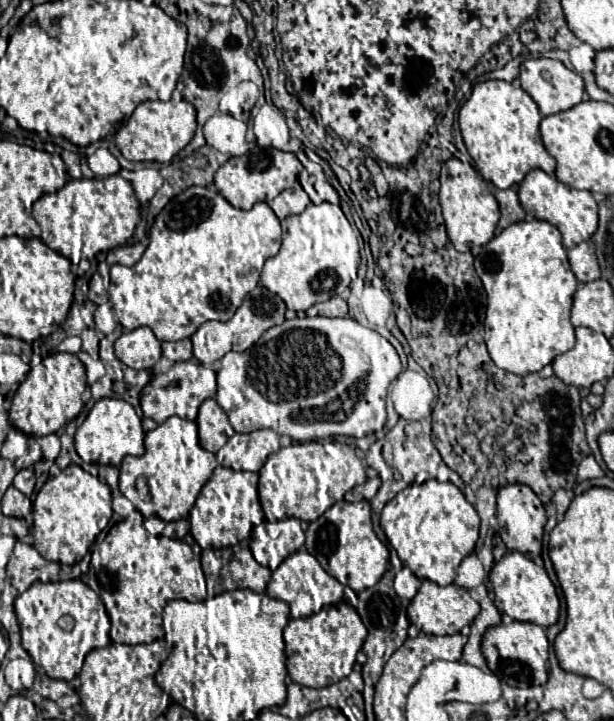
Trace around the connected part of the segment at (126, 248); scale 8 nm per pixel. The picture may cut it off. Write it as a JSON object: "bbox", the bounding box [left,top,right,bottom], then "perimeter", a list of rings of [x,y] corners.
{"bbox":[107,243,145,267],"perimeter":[[[141,243],[123,245],[123,247],[117,247],[117,249],[111,249],[111,251],[109,251],[109,255],[107,255],[107,263],[109,263],[109,265],[119,263],[119,265],[127,265],[127,267],[131,267],[131,265],[135,265],[135,263],[141,259],[143,251],[145,251],[145,247],[143,247]]]}

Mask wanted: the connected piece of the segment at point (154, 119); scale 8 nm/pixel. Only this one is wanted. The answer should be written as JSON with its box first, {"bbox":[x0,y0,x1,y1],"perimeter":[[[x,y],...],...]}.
{"bbox":[115,101,197,161],"perimeter":[[[145,101],[141,103],[129,121],[119,127],[115,141],[125,159],[131,161],[171,161],[195,135],[197,117],[195,107],[187,101]]]}

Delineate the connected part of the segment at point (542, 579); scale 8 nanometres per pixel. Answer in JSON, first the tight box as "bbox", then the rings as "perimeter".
{"bbox":[489,551,559,627],"perimeter":[[[511,551],[505,553],[505,557],[495,563],[489,575],[495,591],[495,607],[499,613],[509,615],[515,621],[529,621],[541,627],[551,627],[559,619],[559,597],[555,591],[555,585],[551,583],[547,571],[543,567],[537,567],[529,557]]]}

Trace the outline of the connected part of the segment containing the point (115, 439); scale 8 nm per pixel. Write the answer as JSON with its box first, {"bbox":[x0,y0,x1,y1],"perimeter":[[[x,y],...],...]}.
{"bbox":[75,399,143,467],"perimeter":[[[99,399],[75,433],[75,449],[85,463],[119,467],[125,455],[143,455],[143,429],[135,409],[123,399]]]}

